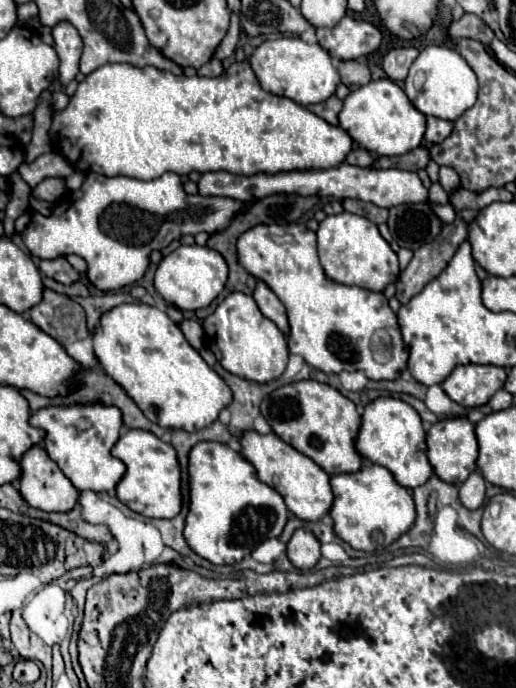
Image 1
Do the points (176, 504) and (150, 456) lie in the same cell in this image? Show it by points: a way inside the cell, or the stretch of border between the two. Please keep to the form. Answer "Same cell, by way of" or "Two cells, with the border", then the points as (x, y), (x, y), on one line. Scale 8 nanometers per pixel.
Same cell, by way of (174, 488)

